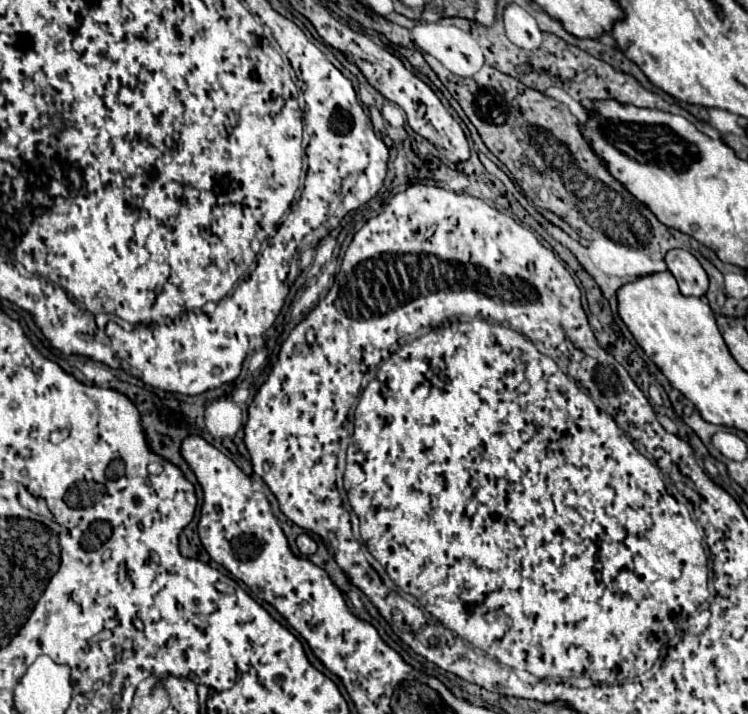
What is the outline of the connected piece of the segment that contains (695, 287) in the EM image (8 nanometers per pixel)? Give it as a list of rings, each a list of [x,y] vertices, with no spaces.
[[[669,250],[665,254],[665,264],[675,276],[683,296],[705,296],[707,274],[703,272],[699,260],[687,250]]]

